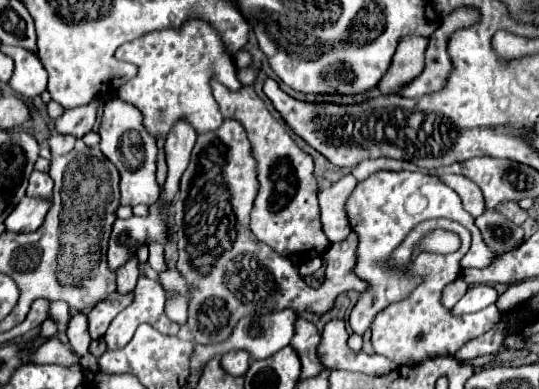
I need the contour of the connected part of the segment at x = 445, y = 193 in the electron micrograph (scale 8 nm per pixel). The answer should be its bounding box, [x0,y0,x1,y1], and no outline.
[344,171,502,335]

